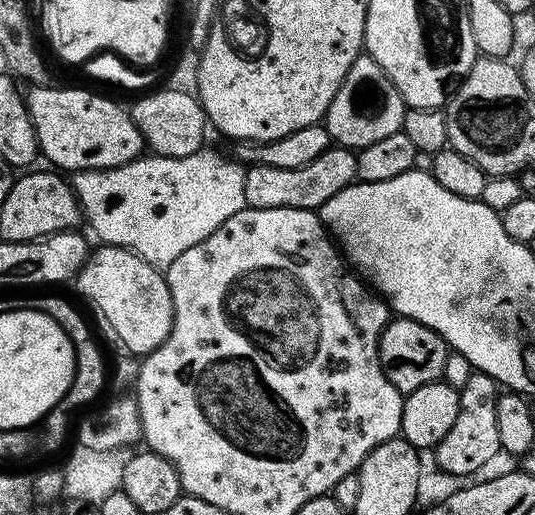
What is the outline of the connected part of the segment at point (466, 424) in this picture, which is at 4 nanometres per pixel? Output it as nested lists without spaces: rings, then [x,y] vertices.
[[[474,372],[463,384],[459,396],[459,416],[455,416],[455,424],[451,424],[451,432],[439,440],[431,457],[445,474],[454,474],[457,478],[465,478],[468,474],[477,474],[496,454],[502,453],[499,444],[499,424],[495,421],[495,404],[499,393],[499,383],[491,376]]]

